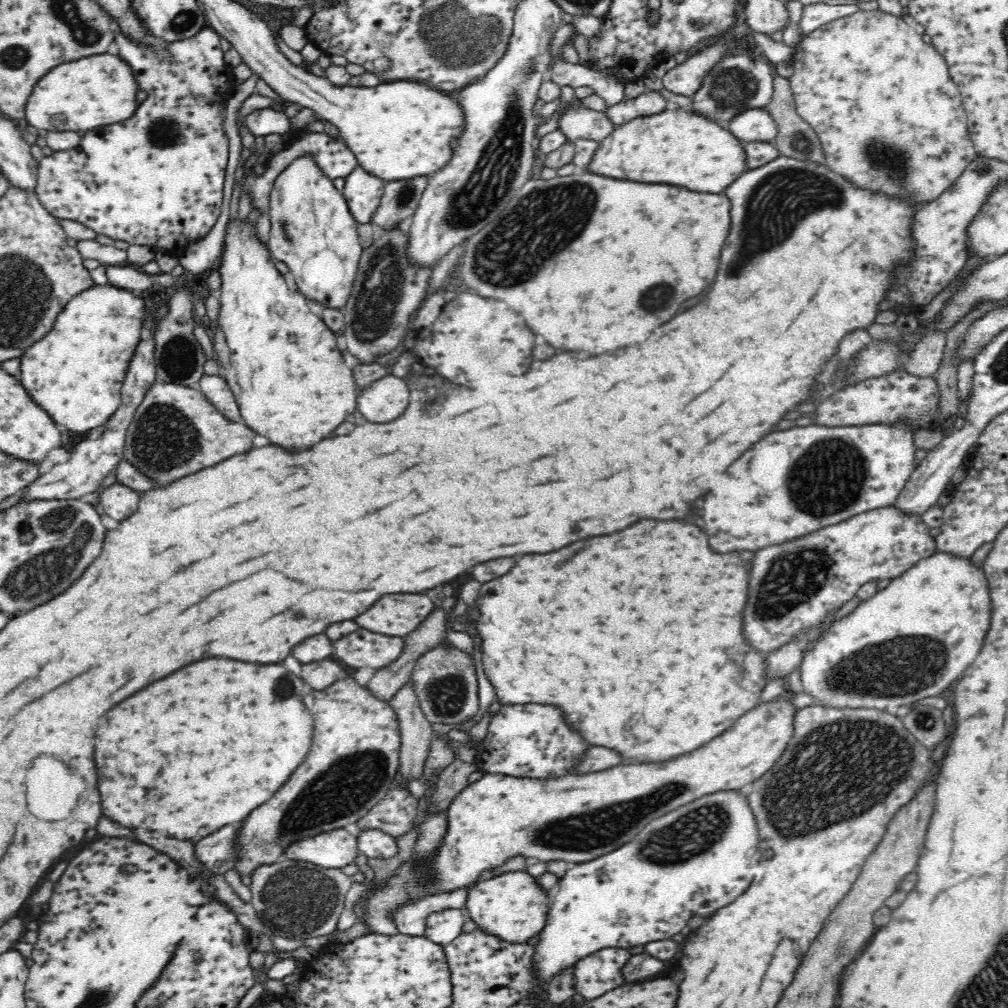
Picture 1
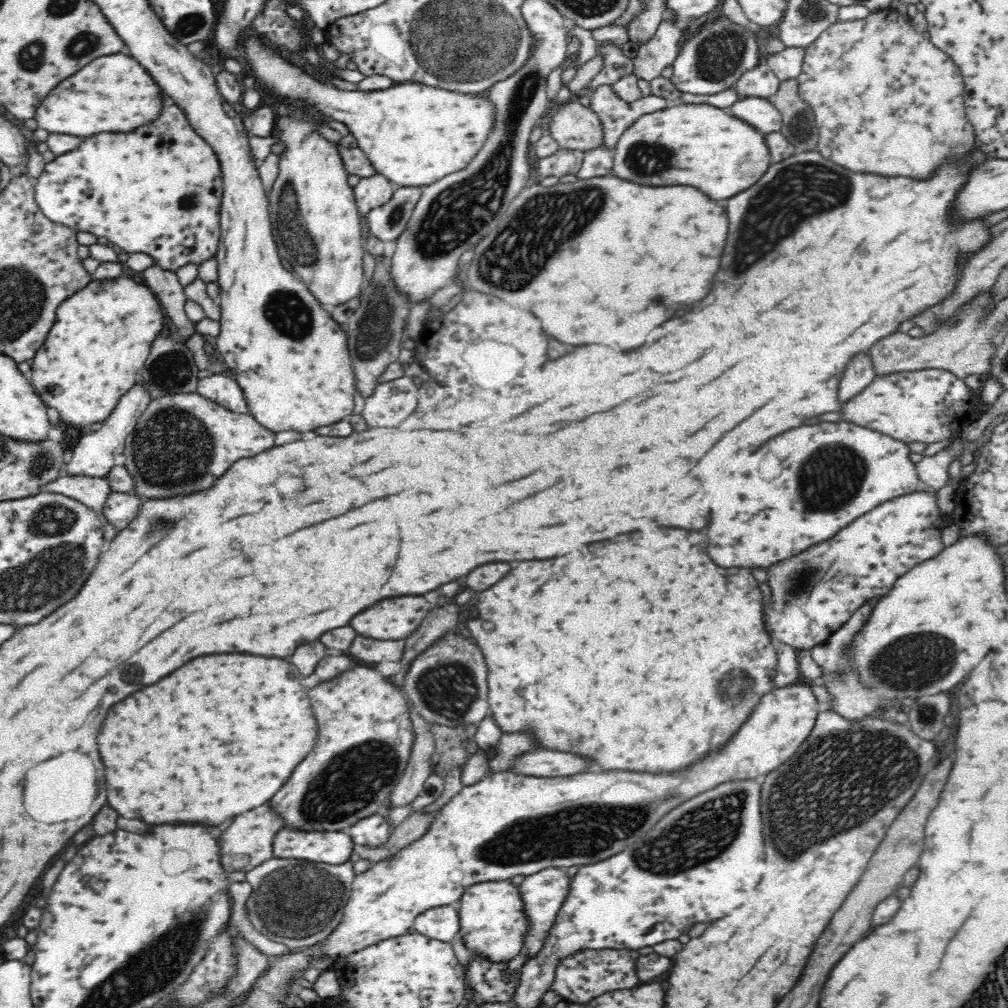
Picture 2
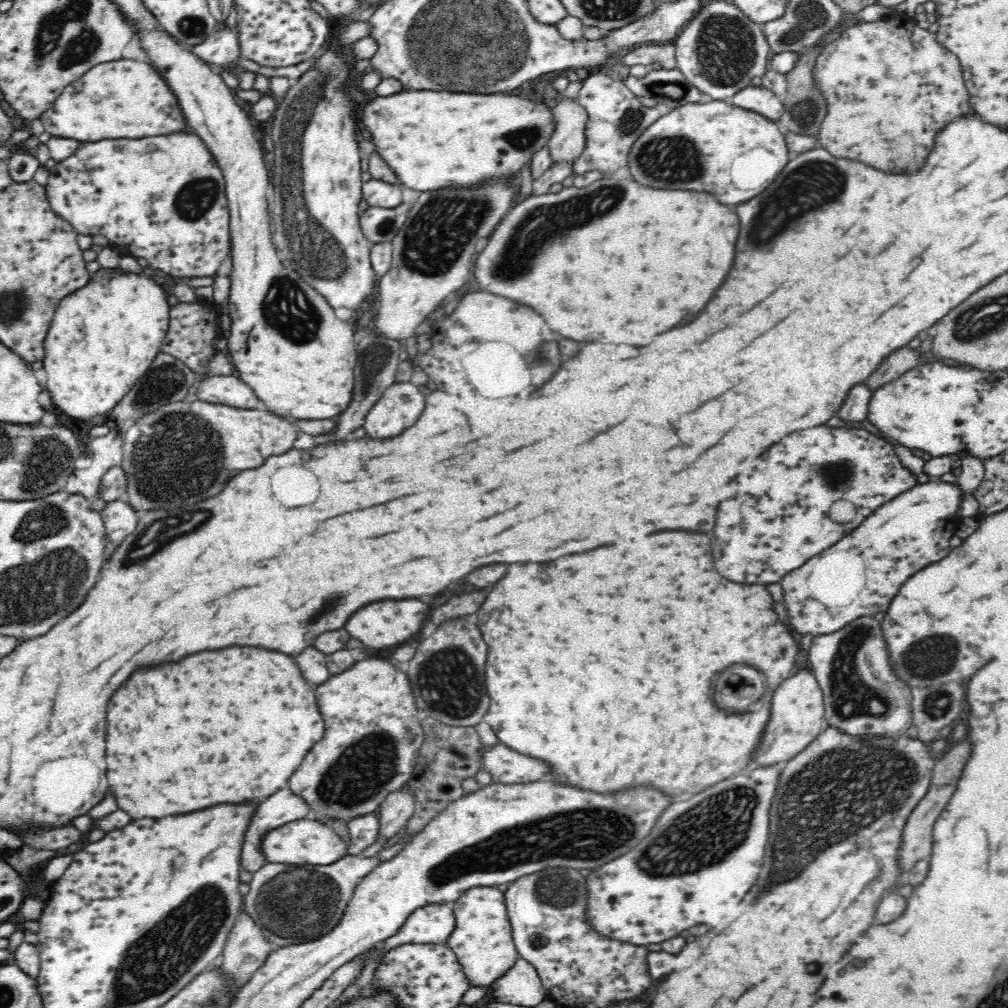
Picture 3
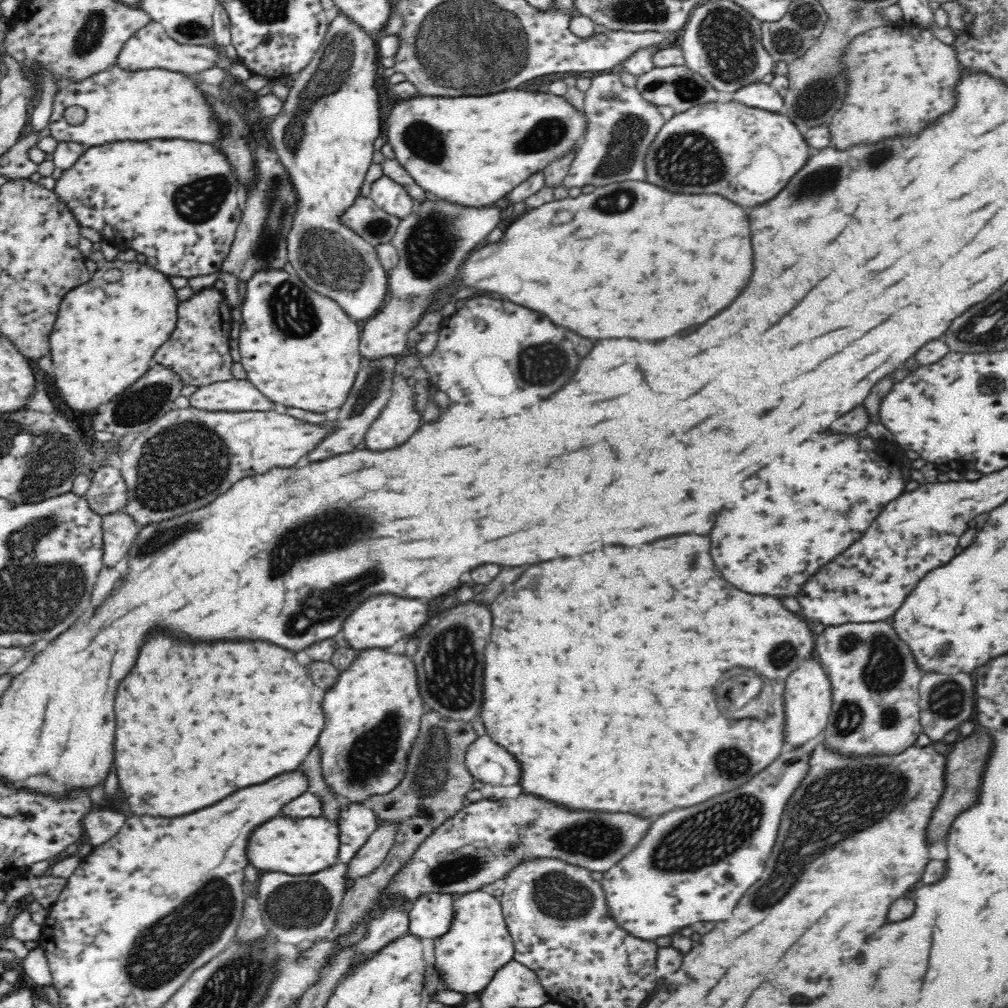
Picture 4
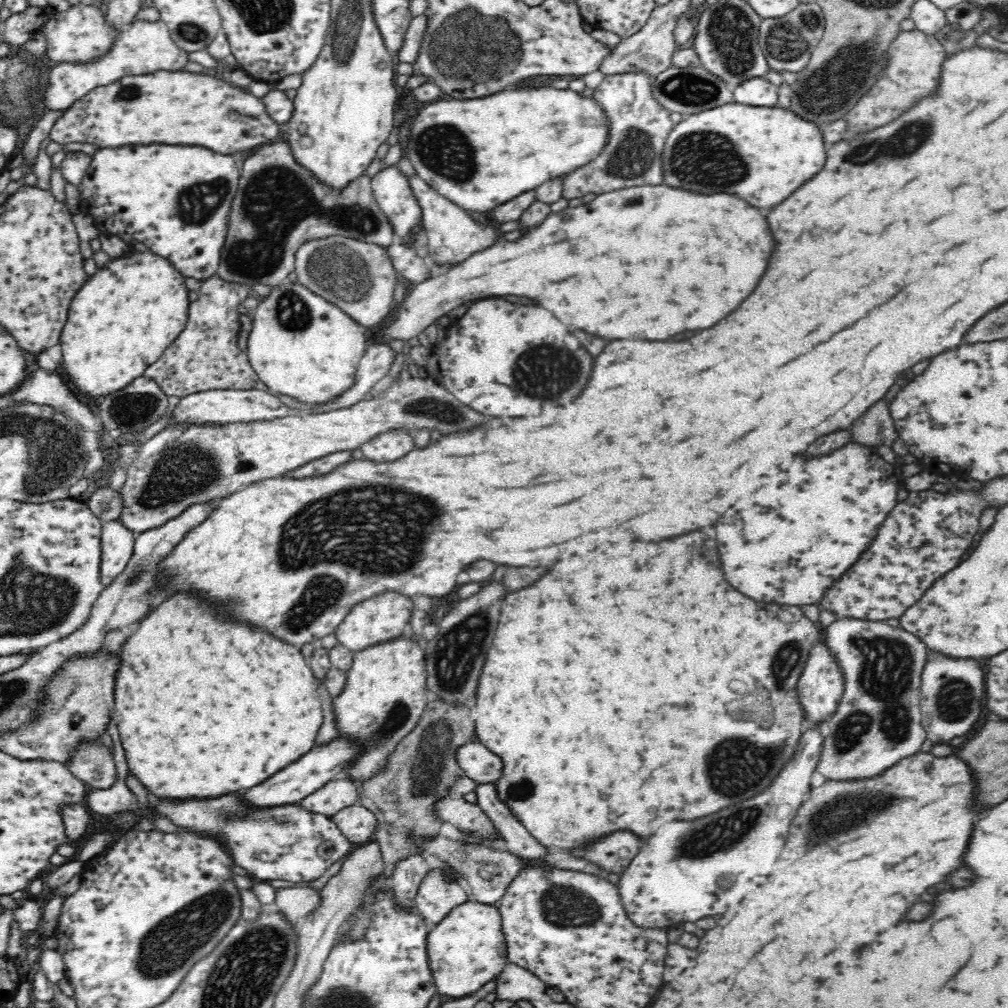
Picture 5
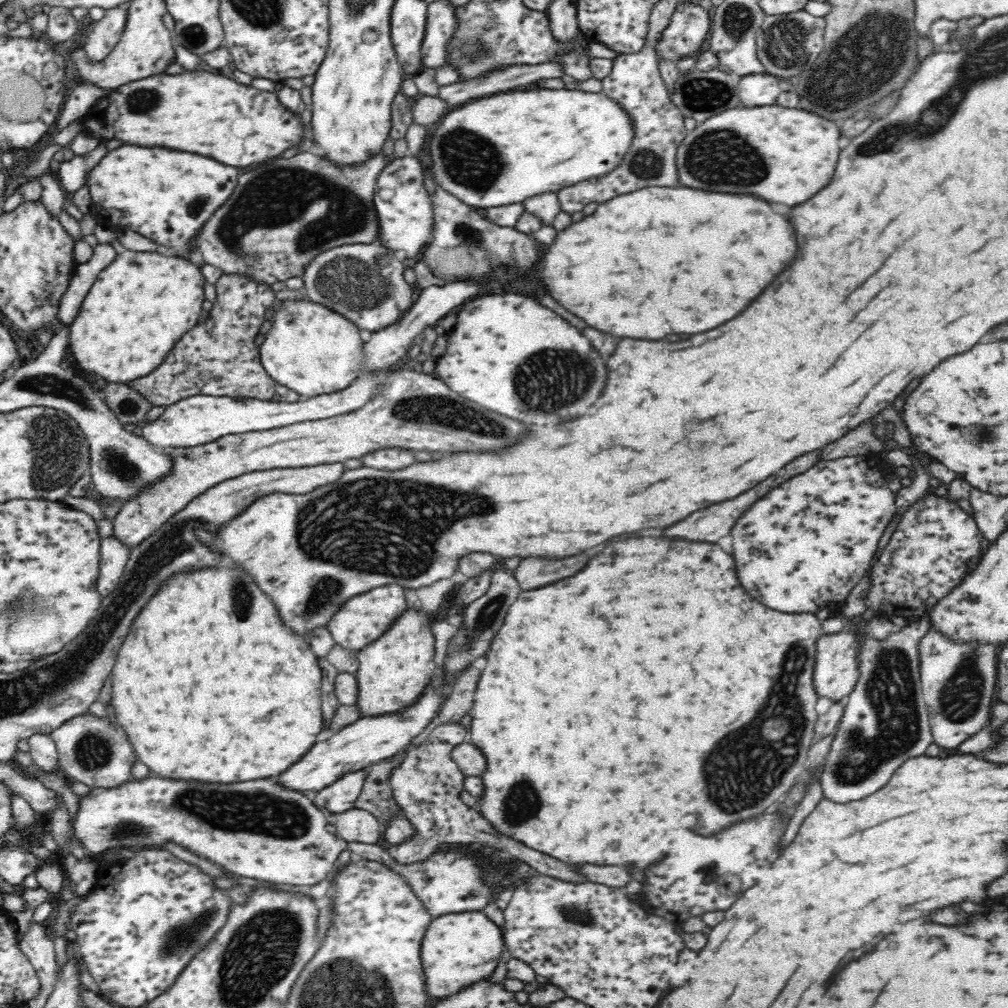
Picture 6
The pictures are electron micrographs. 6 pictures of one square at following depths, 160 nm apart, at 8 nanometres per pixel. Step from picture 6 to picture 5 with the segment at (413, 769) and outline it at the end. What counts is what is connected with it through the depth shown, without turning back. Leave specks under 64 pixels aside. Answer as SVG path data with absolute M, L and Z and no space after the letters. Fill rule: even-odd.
M466 775L456 776L456 782L448 788L446 796L432 804L432 811L442 822L455 826L464 836L483 845L501 846L503 836L488 815L474 803L468 803L464 795L474 791L477 782ZM416 850L394 864L390 885L393 887L395 899L401 906L414 907L413 898L428 871L426 859Z

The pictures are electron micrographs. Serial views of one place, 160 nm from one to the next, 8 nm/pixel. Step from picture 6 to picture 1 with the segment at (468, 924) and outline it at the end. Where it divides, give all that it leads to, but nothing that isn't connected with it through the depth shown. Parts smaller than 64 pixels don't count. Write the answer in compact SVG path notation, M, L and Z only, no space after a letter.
M525 871L505 872L470 886L464 912L468 912L468 917L476 923L476 929L482 929L506 943L526 943L528 938L536 937L546 924L548 895Z

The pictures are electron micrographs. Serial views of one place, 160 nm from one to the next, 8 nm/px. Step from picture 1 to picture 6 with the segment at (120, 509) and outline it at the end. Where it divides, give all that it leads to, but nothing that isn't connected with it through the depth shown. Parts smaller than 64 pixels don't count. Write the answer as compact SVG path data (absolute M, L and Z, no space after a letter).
M114 536L101 541L99 577L97 581L97 590L101 598L112 595L112 592L115 592L116 588L118 588L130 552L130 548L126 547Z

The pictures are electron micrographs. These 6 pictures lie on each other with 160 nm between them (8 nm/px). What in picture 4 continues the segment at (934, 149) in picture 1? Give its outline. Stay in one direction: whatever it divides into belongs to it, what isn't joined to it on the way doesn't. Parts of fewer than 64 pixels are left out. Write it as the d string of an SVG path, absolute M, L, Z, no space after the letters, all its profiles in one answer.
M905 20L891 23L883 27L873 28L858 35L843 55L843 64L848 66L850 92L846 96L844 108L836 112L830 122L832 144L838 150L846 150L854 144L872 144L888 136L918 132L918 128L926 128L934 118L950 112L956 100L956 84L962 66L953 45L936 39L930 31L907 23Z

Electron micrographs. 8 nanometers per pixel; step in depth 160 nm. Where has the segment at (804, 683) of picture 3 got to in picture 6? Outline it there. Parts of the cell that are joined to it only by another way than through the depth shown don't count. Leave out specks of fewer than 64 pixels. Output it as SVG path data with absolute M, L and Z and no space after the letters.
M846 627L836 634L824 634L817 640L813 687L819 696L828 696L836 701L848 698L860 676L859 655L862 646L864 646L863 632L851 627Z

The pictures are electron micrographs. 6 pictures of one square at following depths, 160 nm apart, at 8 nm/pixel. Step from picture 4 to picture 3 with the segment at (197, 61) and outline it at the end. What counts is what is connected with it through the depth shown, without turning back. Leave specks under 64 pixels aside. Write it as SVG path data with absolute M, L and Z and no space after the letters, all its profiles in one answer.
M220 27L202 44L189 47L188 51L212 67L224 68L241 56L240 45L238 45L238 31L236 31L236 27Z

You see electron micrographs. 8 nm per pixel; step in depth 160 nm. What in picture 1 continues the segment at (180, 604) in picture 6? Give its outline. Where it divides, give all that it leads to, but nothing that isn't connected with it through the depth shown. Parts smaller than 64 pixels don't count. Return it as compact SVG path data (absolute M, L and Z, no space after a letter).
M210 658L200 660L196 664L190 664L174 674L170 674L164 680L158 680L150 686L146 686L142 692L136 692L134 696L120 702L114 710L110 710L104 718L104 724L98 726L96 732L96 768L98 768L98 788L102 794L102 810L104 816L116 820L118 824L126 828L148 828L154 832L170 834L178 840L192 840L202 838L218 828L244 820L254 808L270 800L278 788L292 776L292 772L304 762L310 744L312 744L312 716L304 706L304 698L296 694L306 694L308 686L298 678L296 674L288 672L280 664L246 664L240 660L228 660L228 658Z

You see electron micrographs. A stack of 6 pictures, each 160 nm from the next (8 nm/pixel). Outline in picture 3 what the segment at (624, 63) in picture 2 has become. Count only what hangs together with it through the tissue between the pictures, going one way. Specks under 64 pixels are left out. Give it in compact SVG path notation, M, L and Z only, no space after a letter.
M678 67L651 69L644 78L630 76L623 83L638 98L654 98L667 110L702 100L702 92L686 80Z

